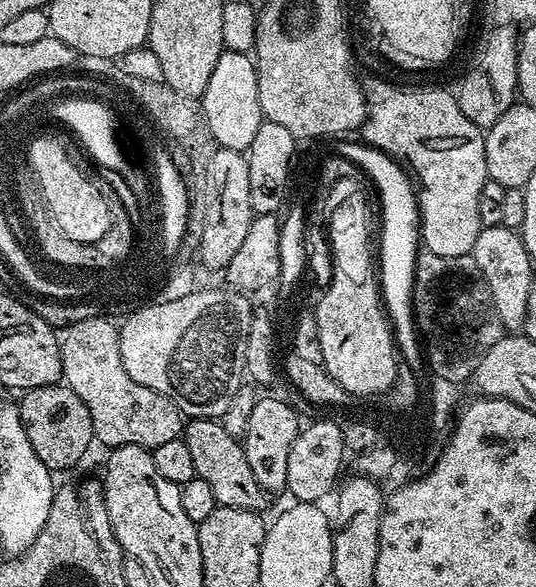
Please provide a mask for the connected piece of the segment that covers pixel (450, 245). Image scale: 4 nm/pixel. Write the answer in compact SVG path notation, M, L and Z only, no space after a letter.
M374 82L371 86L367 85L365 91L366 121L360 127L361 141L394 159L412 179L418 200L421 245L436 252L436 256L464 256L471 253L476 236L480 236L483 228L480 220L480 192L488 180L483 127L472 124L472 120L460 112L457 97L438 86L414 86L411 90L405 90L390 82Z

